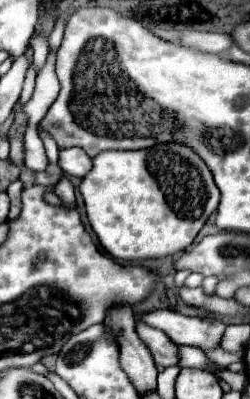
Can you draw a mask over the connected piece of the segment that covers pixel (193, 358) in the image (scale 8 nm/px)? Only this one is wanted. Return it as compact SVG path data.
M178 346L178 364L180 368L206 368L214 366L206 354L194 346Z

